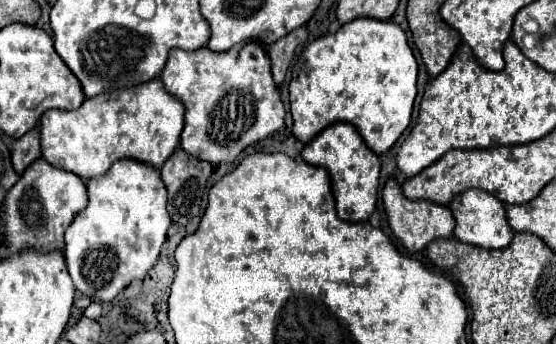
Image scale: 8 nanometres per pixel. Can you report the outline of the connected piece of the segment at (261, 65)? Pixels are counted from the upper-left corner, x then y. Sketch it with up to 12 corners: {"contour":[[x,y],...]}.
{"contour":[[258,43],[172,49],[180,147],[232,163],[284,127]]}

